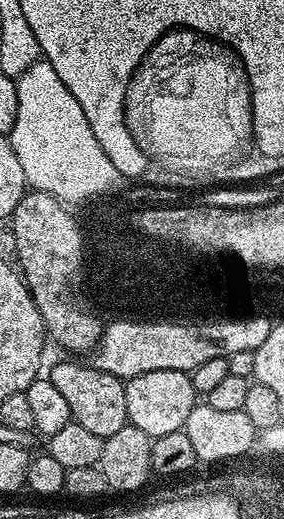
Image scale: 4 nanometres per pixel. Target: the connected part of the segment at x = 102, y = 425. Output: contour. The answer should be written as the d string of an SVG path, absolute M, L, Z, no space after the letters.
M66 359L70 360L62 360L59 364L52 365L50 372L48 368L48 378L52 386L56 386L56 390L68 402L71 421L86 427L91 434L103 438L116 434L116 430L128 423L128 398L123 377L108 374L95 368L90 362L77 364L77 359Z

